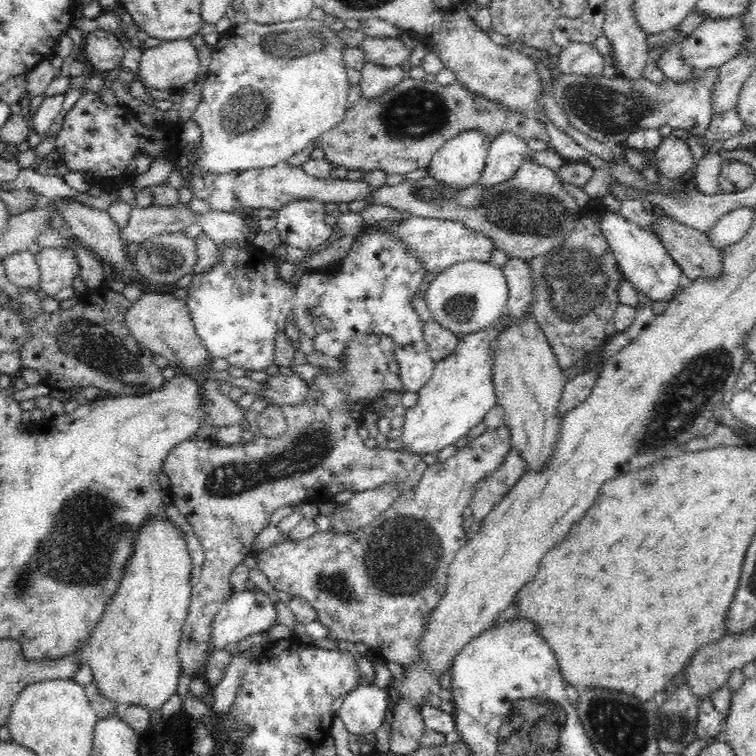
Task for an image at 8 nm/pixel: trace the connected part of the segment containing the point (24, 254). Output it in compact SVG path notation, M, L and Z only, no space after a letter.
M35 249L15 252L3 258L6 276L16 286L38 289L40 280L39 266L36 262Z

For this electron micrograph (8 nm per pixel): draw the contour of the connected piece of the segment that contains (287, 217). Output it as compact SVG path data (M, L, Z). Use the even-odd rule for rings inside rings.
M300 199L287 202L279 211L276 212L277 230L280 240L287 245L308 251L309 248L320 246L325 240L333 237L330 225L326 224L325 203L312 199Z

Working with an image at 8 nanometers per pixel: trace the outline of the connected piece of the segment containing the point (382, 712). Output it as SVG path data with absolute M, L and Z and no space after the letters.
M372 684L358 685L345 695L337 712L353 738L362 740L364 734L372 734L389 718L386 689Z

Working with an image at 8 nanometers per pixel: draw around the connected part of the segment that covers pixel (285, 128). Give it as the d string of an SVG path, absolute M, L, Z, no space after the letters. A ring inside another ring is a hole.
M308 16L306 18L298 18L298 20L292 22L278 22L276 24L258 24L257 22L247 20L239 26L232 27L232 29L221 34L219 41L211 51L211 64L207 70L205 83L202 86L201 101L191 116L191 119L198 123L202 131L200 140L202 148L198 150L198 160L196 160L196 163L202 169L218 175L251 168L273 167L279 162L286 162L292 154L304 150L315 138L324 135L332 128L340 125L349 108L347 98L348 89L351 87L346 75L346 67L344 67L344 56L342 55L342 49L345 47L342 44L342 40L338 37L338 32L324 26L321 20L313 20Z

